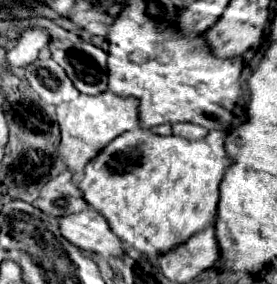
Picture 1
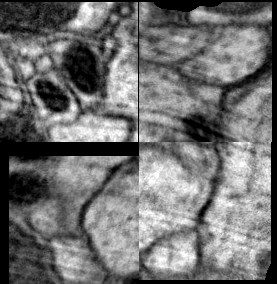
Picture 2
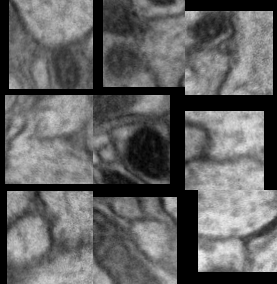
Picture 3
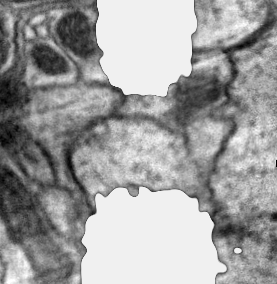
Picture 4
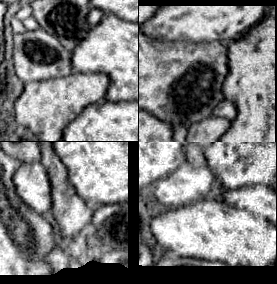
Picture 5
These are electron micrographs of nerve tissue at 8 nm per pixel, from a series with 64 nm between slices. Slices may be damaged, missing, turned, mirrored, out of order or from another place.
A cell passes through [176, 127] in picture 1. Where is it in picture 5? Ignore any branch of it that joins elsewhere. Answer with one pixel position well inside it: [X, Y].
[202, 139]

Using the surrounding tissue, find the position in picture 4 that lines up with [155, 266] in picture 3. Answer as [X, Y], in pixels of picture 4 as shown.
[68, 242]

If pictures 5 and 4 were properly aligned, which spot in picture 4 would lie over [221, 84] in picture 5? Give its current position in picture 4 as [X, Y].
[225, 86]

